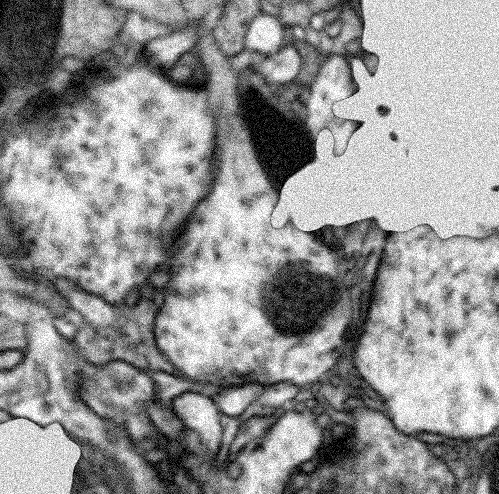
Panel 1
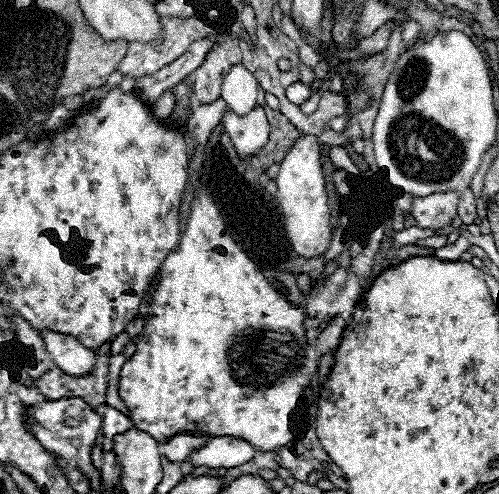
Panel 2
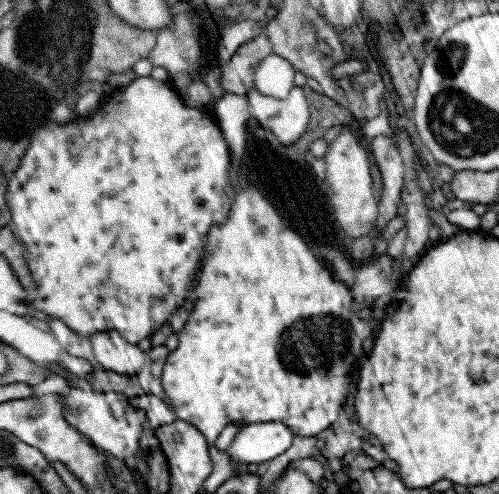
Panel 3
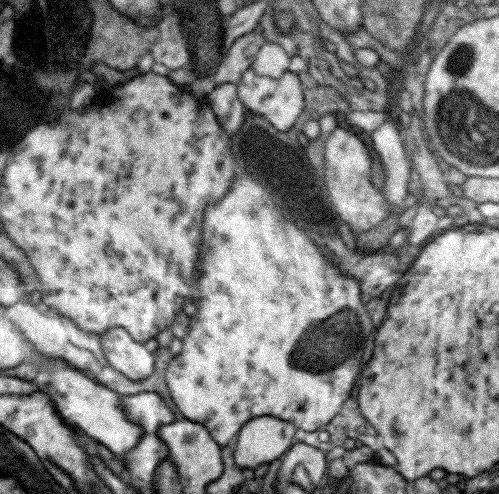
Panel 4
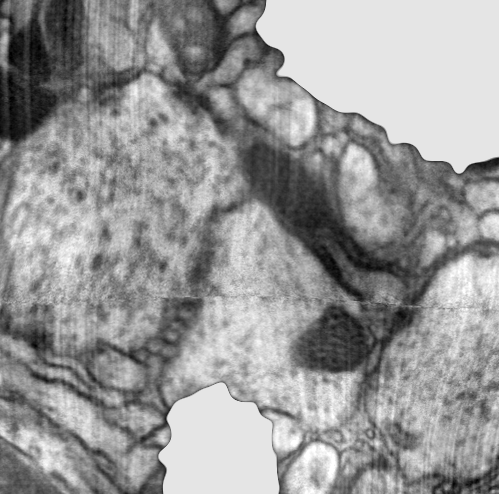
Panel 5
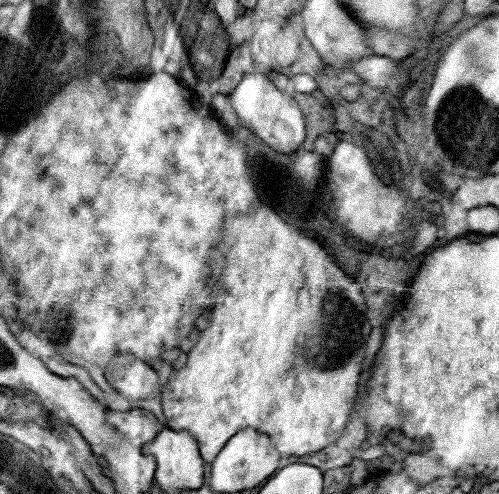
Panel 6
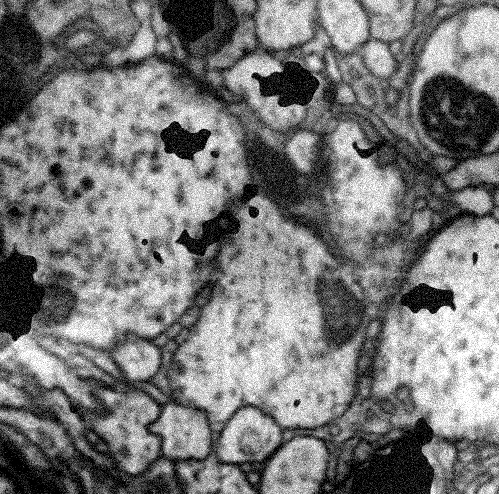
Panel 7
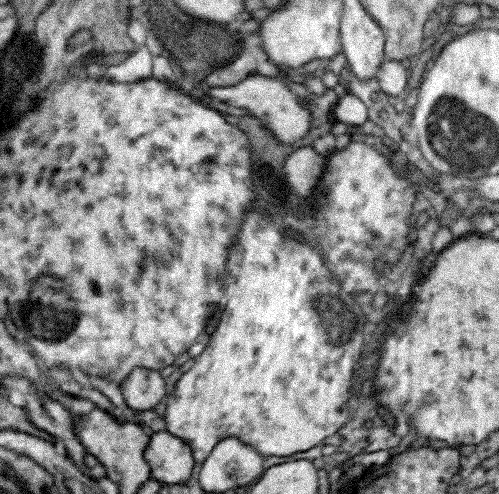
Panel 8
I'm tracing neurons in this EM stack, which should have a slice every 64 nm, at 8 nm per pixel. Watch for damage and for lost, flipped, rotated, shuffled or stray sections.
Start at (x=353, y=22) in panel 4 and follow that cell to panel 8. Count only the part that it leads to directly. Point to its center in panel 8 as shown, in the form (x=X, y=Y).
(x=364, y=40)

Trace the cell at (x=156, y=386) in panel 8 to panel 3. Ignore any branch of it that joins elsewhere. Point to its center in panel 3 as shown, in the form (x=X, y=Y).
(x=110, y=349)

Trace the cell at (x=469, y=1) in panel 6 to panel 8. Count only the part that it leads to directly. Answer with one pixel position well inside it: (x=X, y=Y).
(x=462, y=15)

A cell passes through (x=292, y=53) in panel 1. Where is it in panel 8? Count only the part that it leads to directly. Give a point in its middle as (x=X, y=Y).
(x=265, y=96)

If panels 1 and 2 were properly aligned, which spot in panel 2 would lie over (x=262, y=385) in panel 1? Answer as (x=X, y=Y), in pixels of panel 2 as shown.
(x=215, y=434)

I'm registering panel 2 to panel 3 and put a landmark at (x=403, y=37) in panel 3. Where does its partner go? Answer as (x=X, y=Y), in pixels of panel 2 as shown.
(x=363, y=59)

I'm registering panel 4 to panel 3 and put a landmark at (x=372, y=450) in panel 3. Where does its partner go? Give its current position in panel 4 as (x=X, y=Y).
(x=368, y=441)

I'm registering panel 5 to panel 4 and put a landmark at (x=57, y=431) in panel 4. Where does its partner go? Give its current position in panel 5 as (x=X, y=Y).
(x=60, y=445)

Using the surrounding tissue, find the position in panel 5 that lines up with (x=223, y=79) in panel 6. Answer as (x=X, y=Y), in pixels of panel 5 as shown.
(x=218, y=68)

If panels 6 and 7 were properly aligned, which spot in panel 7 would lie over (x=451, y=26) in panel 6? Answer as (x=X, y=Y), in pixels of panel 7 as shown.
(x=427, y=14)

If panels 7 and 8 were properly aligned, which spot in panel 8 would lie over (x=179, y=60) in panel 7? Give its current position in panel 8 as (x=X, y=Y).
(x=174, y=80)

